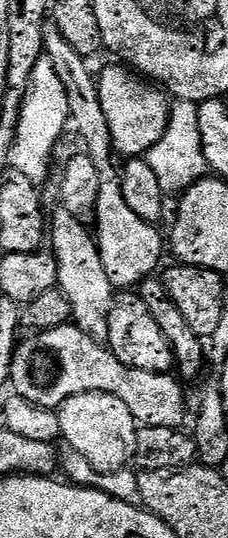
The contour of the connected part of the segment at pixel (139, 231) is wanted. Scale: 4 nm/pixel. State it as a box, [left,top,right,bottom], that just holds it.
[42,23,164,291]

